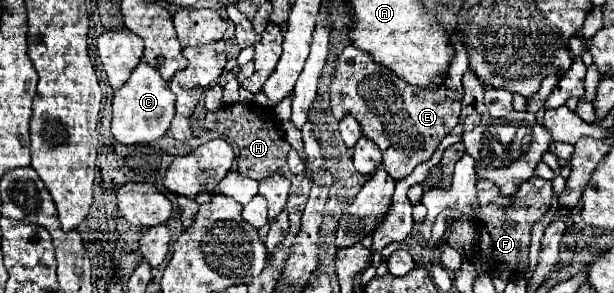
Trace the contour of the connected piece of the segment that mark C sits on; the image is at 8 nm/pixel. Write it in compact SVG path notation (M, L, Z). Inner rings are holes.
M140 62L112 100L112 134L120 144L146 144L162 138L174 118L174 94L156 68Z

